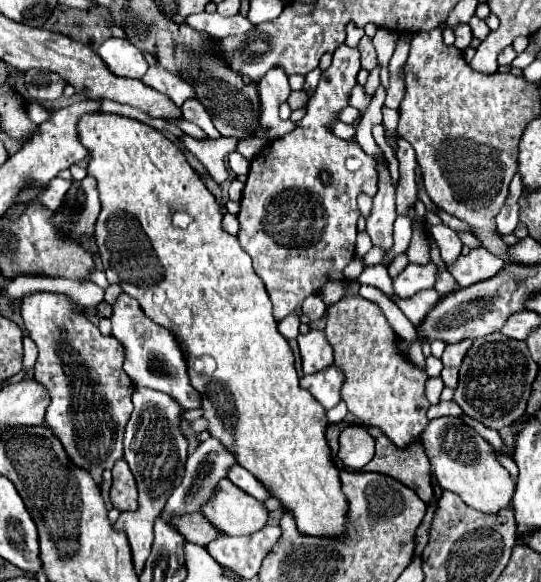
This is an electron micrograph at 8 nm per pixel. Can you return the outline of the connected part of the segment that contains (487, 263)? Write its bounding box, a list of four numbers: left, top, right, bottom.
[449,247,505,288]

